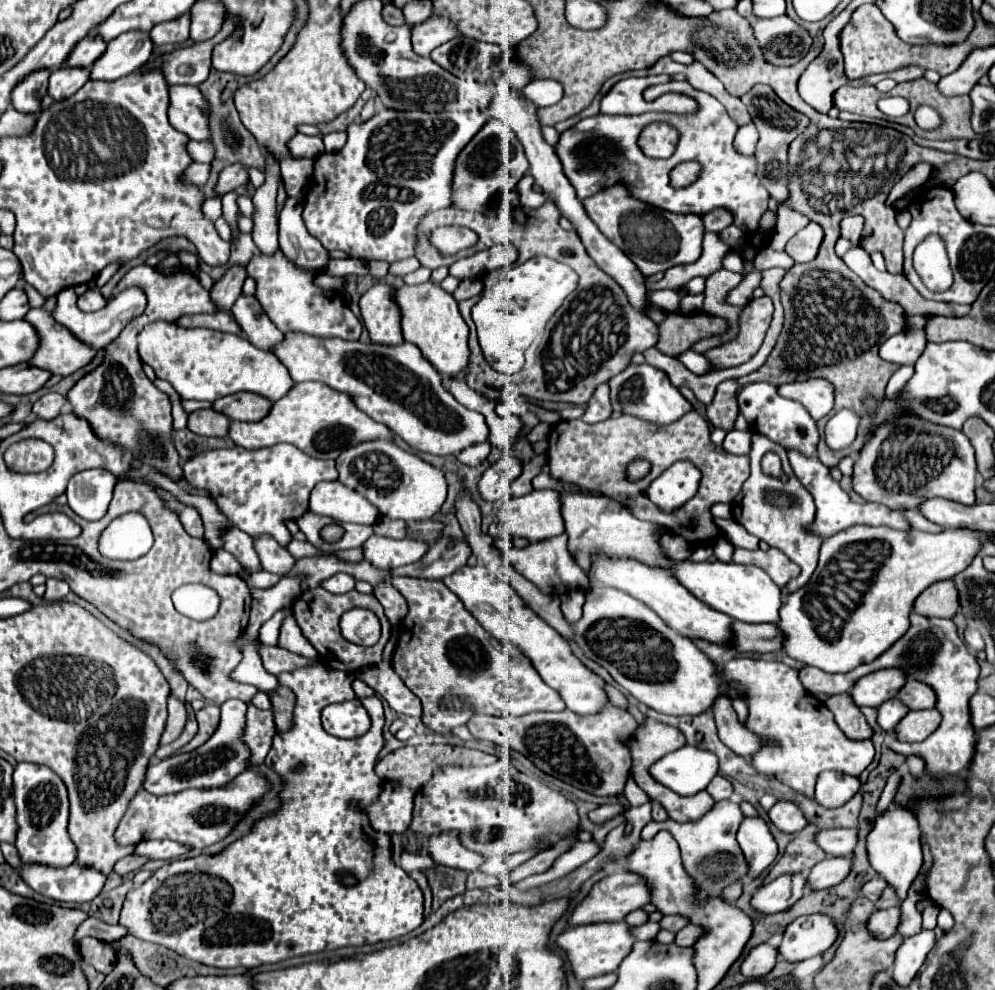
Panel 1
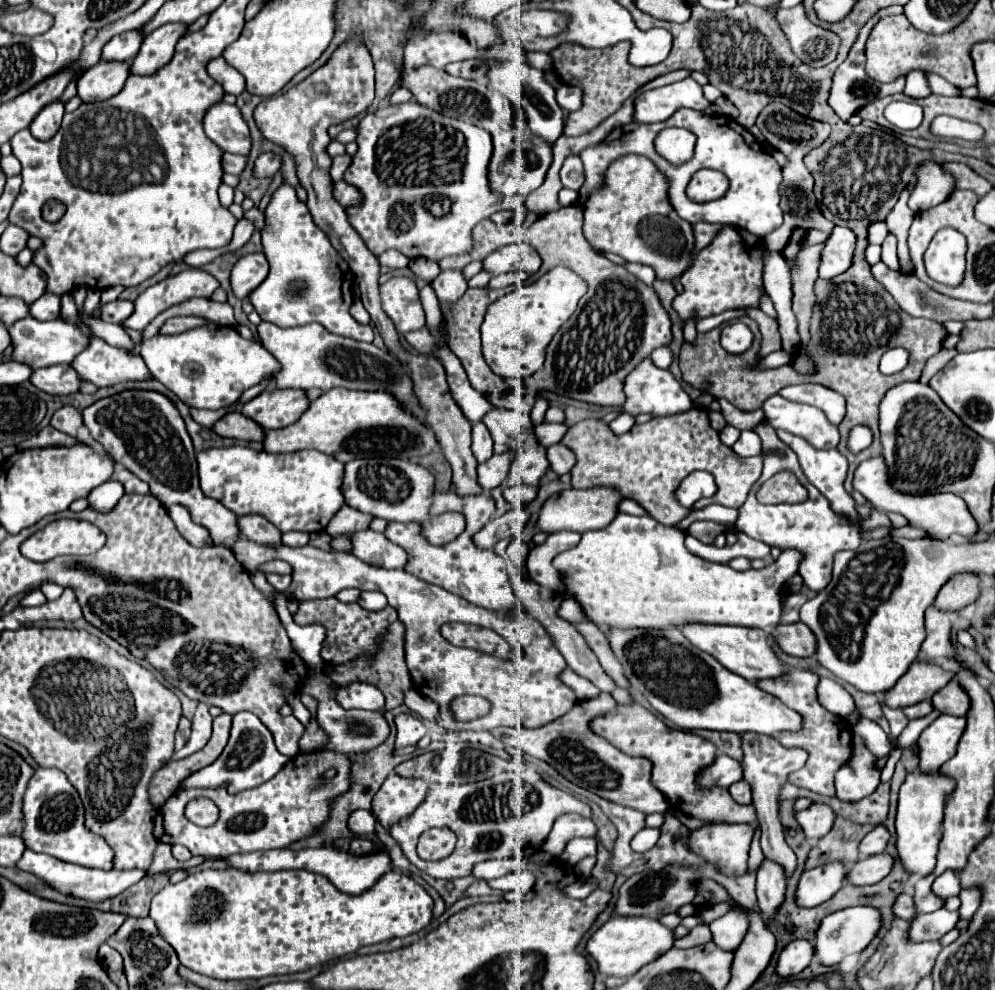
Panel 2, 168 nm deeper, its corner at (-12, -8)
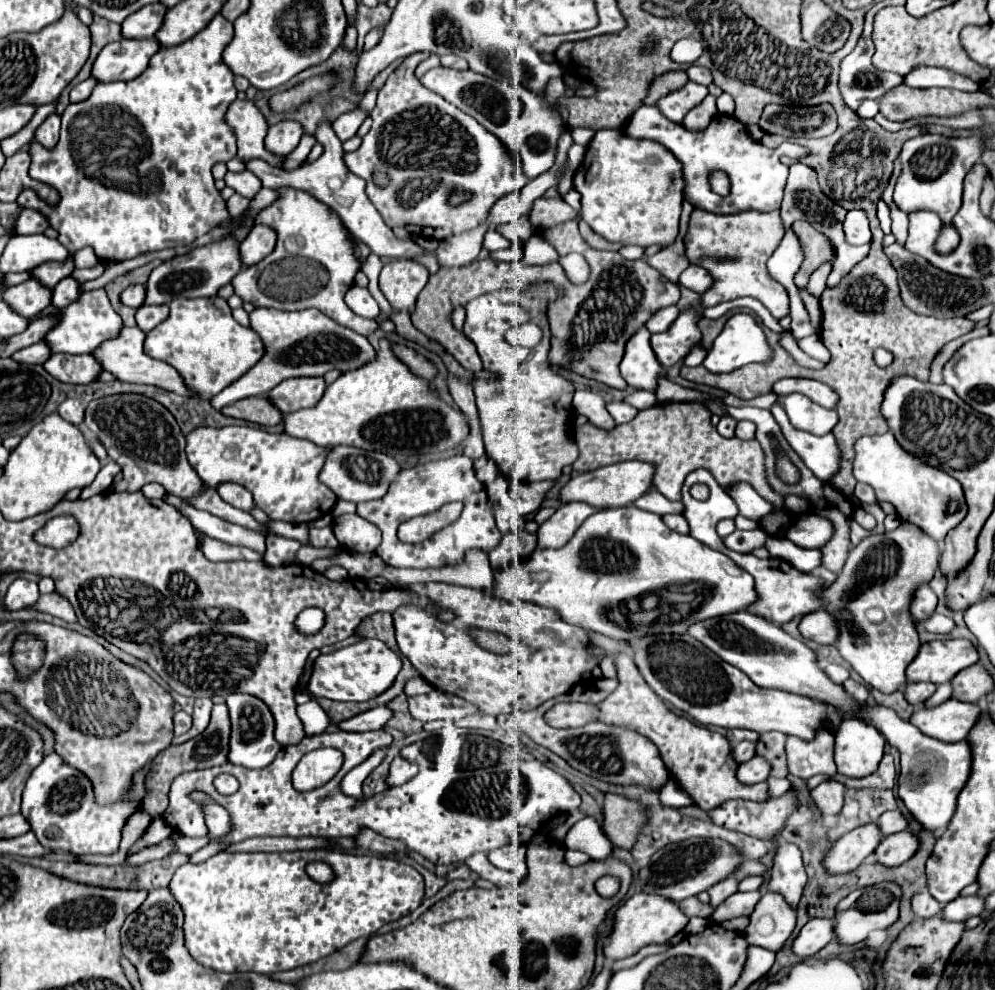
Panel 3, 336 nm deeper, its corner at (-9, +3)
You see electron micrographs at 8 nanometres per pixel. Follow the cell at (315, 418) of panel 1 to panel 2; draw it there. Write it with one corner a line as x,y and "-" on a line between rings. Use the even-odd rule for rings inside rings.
332,388
318,400
310,402
308,410
288,428
266,430
262,444
266,452
296,452
312,448
324,454
334,454
340,462
348,462
348,458
414,460
430,454
436,448
436,438
428,426
404,412
386,392
352,392
348,388

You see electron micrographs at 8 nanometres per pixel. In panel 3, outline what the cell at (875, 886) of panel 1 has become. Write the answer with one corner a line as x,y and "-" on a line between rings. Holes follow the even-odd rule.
927,891
917,893
911,903
913,903
913,913
915,913
917,917
923,917
923,919
941,915
941,911
943,911
943,905
941,905
939,901
935,901

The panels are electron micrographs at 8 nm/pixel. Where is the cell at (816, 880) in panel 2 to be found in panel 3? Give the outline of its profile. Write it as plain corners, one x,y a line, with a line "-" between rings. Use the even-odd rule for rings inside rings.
877,823
861,825
849,833
845,833
825,857
827,873
849,873
857,869
881,843
883,835

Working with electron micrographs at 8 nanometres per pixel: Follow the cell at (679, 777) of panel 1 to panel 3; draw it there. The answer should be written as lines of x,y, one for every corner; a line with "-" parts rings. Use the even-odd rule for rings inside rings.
741,741
741,743
733,749
733,757
737,759
737,763
749,761
751,757
755,757
755,743
753,743
753,741

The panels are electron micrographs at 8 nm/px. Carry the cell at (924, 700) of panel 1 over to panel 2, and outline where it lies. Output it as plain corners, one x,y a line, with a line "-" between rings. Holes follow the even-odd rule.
950,680
942,690
938,690
930,702
934,710
938,710
940,714
952,714
952,716
966,716
970,706
968,696
960,688
960,684
956,684
956,680

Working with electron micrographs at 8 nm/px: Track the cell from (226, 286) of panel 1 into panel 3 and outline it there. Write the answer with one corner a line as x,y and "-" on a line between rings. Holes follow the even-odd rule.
255,225
241,243
243,265
249,267
249,265
261,261
263,257
267,257
273,251
275,241
277,241
275,229
265,227
265,225

